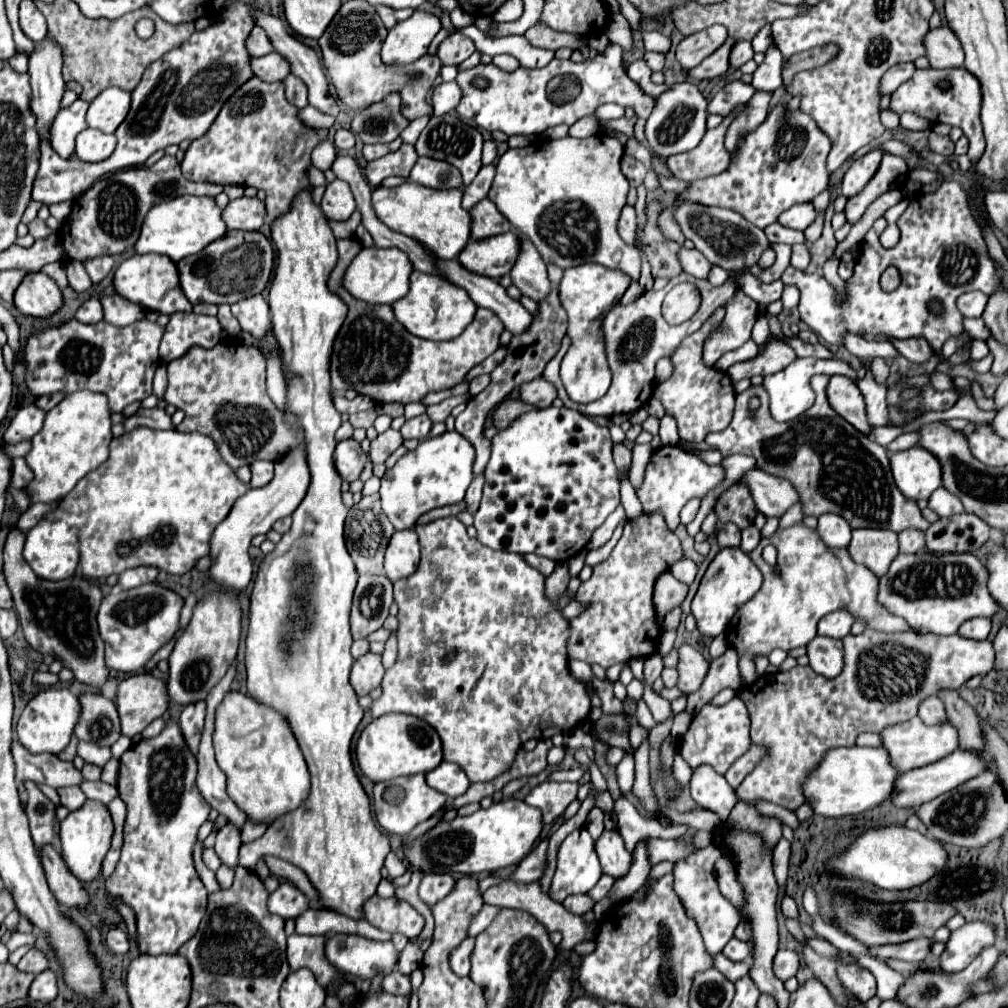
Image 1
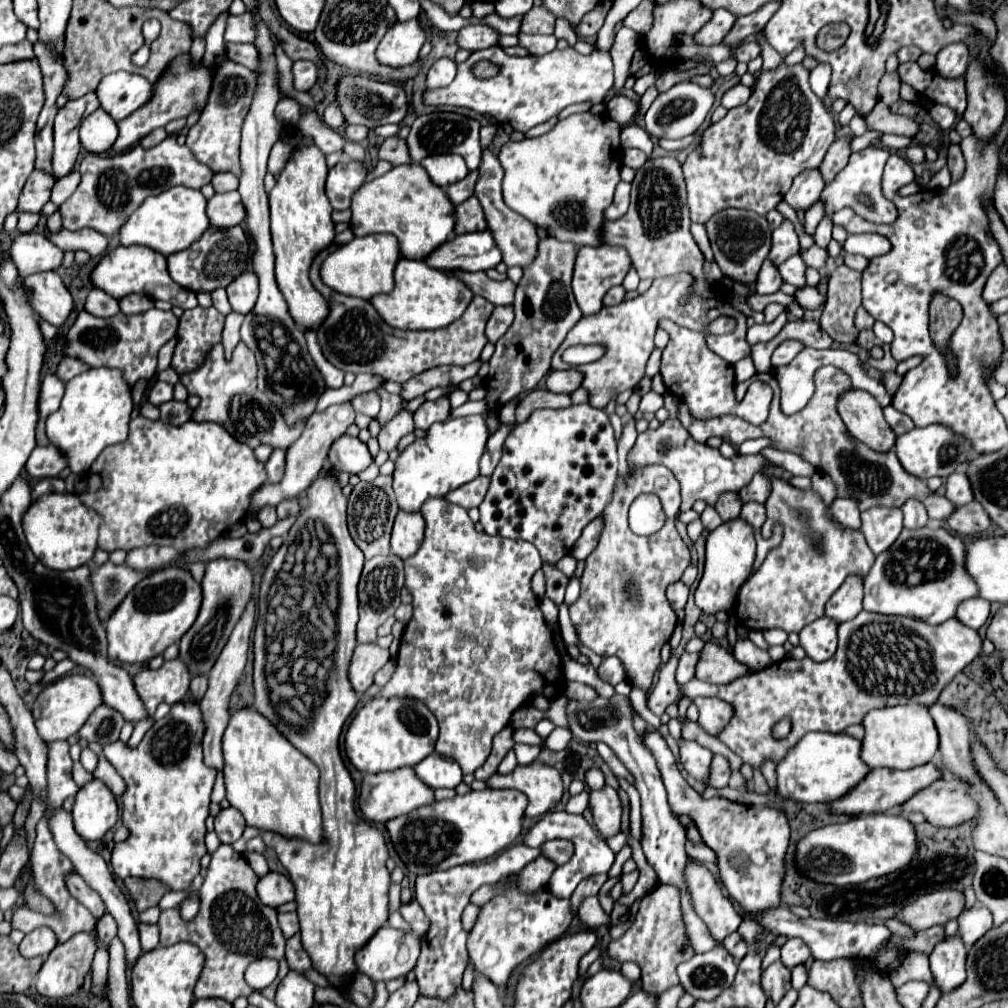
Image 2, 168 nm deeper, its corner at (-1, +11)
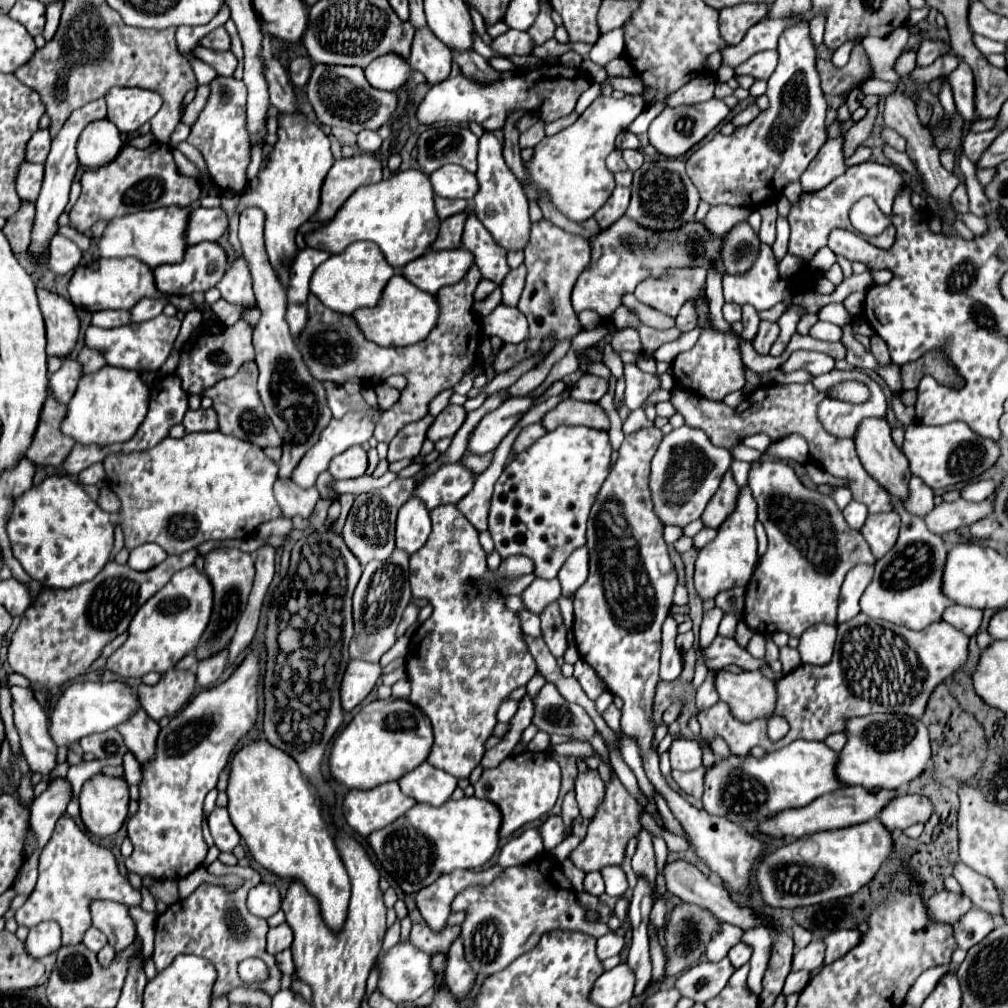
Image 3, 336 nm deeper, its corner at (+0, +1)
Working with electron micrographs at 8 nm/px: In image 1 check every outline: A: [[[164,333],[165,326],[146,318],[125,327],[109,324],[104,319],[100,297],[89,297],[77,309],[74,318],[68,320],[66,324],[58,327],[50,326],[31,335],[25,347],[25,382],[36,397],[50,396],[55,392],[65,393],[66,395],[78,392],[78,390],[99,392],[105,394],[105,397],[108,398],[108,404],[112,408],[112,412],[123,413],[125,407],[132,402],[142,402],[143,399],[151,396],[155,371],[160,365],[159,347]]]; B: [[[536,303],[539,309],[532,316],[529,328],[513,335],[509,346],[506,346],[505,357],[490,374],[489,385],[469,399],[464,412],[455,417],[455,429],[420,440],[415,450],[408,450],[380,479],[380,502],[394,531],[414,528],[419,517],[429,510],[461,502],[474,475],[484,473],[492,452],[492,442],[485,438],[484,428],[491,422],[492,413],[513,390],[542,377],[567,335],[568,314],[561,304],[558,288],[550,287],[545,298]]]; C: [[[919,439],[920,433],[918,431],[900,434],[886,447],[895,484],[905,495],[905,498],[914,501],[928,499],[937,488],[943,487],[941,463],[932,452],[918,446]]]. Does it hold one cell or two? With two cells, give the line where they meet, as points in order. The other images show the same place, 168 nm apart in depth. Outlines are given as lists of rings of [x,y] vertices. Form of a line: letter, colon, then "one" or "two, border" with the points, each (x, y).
A: two, border (74, 317), (85, 323), (94, 323), (104, 319)
B: two, border (454, 430), (461, 433), (474, 448), (475, 456), (472, 466), (474, 474)
C: two, border (917, 445), (894, 451), (889, 456)

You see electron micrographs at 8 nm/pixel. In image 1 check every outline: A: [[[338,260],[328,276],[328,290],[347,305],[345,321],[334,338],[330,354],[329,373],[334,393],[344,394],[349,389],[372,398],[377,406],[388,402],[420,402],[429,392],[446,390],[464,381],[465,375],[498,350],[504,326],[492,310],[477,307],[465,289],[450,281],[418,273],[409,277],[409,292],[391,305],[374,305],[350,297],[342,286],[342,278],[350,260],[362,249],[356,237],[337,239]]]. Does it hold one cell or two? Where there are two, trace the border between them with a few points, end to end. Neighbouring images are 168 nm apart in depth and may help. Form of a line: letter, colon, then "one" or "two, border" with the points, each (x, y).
A: two, border (390, 305), (394, 317), (410, 333), (432, 340), (456, 336), (470, 322), (478, 307)

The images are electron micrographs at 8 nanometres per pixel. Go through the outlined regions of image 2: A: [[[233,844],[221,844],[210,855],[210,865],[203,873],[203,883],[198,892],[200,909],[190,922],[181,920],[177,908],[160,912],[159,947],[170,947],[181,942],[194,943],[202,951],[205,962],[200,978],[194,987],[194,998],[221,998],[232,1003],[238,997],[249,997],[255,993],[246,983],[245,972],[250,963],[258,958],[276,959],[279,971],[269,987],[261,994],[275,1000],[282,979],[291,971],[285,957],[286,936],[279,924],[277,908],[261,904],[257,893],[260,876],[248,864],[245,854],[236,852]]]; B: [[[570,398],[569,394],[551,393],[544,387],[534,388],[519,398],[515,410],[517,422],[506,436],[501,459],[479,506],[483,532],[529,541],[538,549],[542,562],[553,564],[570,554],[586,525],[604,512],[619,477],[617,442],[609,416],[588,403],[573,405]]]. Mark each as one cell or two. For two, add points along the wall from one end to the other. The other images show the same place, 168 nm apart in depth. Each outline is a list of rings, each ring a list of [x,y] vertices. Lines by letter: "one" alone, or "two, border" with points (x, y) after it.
A: one
B: two, border (570, 404), (564, 407), (537, 408), (522, 422), (517, 422)

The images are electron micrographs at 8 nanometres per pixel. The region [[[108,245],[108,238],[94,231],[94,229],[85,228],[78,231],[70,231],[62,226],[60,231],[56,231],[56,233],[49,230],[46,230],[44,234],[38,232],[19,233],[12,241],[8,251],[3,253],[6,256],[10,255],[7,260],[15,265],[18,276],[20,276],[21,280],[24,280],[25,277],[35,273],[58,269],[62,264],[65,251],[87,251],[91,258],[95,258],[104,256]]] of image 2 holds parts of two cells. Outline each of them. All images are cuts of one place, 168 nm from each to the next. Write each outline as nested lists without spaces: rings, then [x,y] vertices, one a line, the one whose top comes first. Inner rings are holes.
[[[62,226],[60,231],[56,231],[56,233],[46,230],[44,234],[54,245],[62,248],[62,251],[87,251],[91,258],[104,256],[109,245],[108,238],[94,229],[85,228],[70,231]]]
[[[19,233],[8,251],[3,252],[7,260],[15,265],[21,280],[29,275],[51,271],[61,266],[64,256],[58,248],[41,233]]]

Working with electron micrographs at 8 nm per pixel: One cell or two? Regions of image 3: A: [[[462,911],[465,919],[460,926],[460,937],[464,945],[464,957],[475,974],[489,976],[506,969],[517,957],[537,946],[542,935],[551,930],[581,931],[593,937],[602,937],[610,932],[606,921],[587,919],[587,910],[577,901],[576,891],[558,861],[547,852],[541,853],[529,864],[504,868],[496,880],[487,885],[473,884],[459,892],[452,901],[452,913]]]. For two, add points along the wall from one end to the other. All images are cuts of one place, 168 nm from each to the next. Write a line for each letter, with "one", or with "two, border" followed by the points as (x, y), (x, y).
A: one

